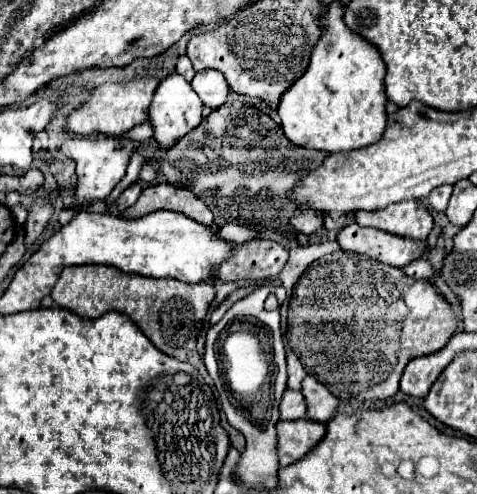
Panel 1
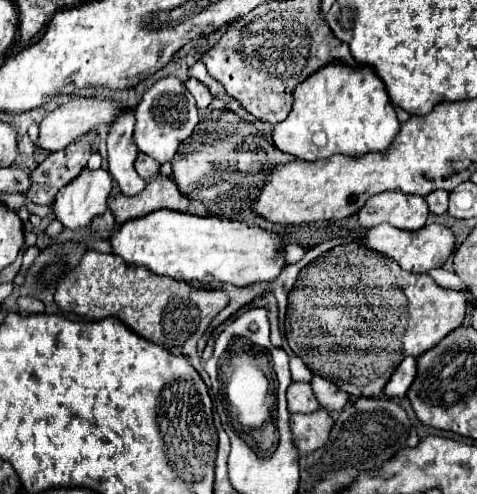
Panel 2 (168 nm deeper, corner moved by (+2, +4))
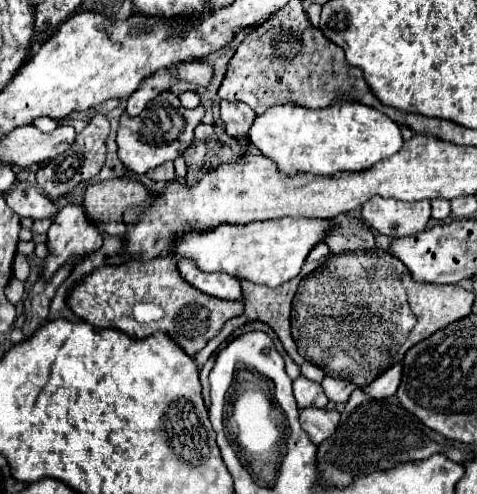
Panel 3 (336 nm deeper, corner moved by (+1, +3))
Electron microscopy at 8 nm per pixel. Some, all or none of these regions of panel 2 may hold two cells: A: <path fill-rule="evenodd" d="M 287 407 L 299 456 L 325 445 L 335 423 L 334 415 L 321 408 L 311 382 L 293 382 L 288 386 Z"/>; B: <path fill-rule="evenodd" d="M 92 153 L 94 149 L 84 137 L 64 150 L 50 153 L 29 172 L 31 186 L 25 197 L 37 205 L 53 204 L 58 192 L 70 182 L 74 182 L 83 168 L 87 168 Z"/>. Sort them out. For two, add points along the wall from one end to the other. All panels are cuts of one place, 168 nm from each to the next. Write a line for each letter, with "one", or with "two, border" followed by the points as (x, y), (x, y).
A: two, border (321, 408), (308, 413), (294, 412), (291, 414)
B: one

